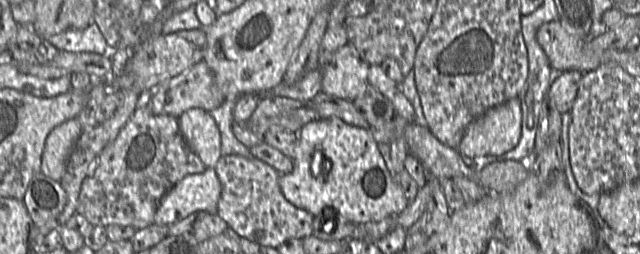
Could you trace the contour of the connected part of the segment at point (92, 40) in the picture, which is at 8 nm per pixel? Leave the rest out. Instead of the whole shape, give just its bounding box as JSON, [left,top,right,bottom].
[46,23,110,54]

